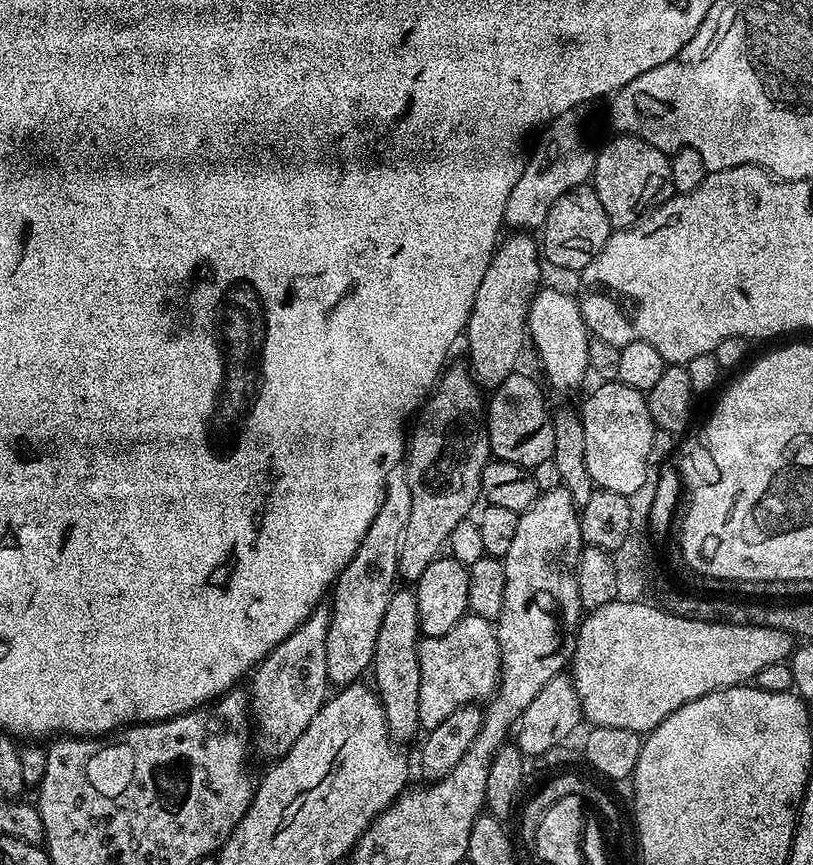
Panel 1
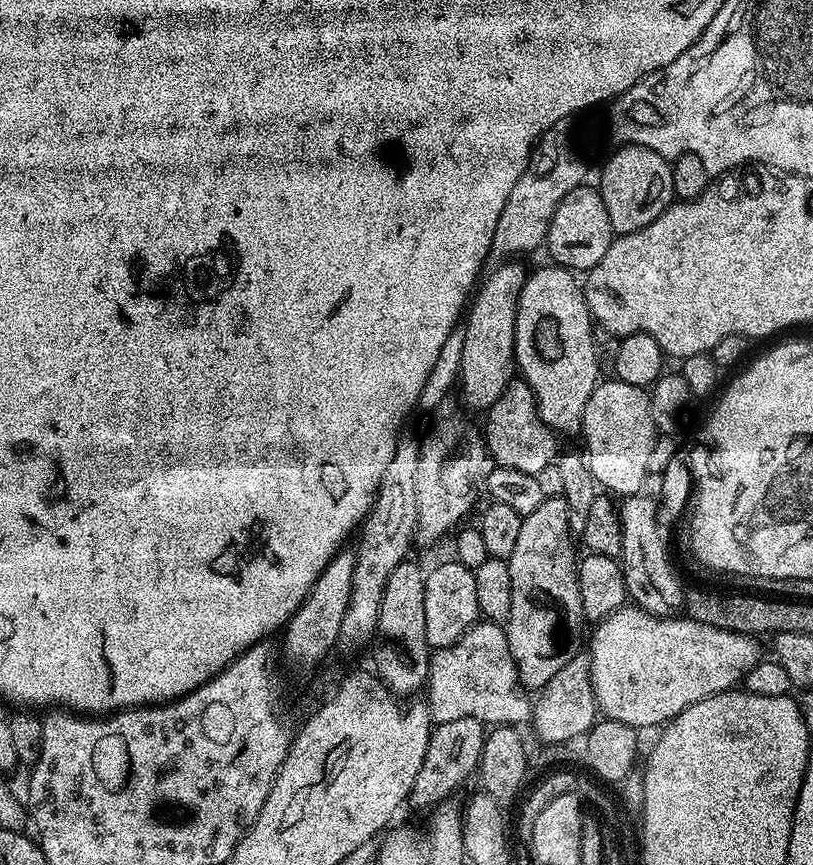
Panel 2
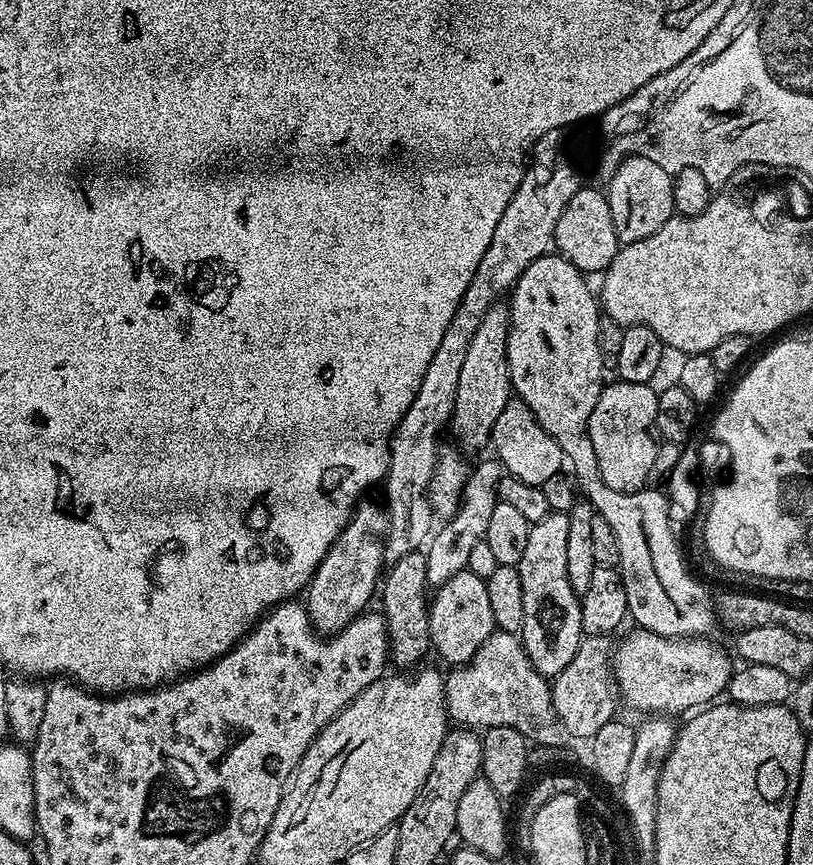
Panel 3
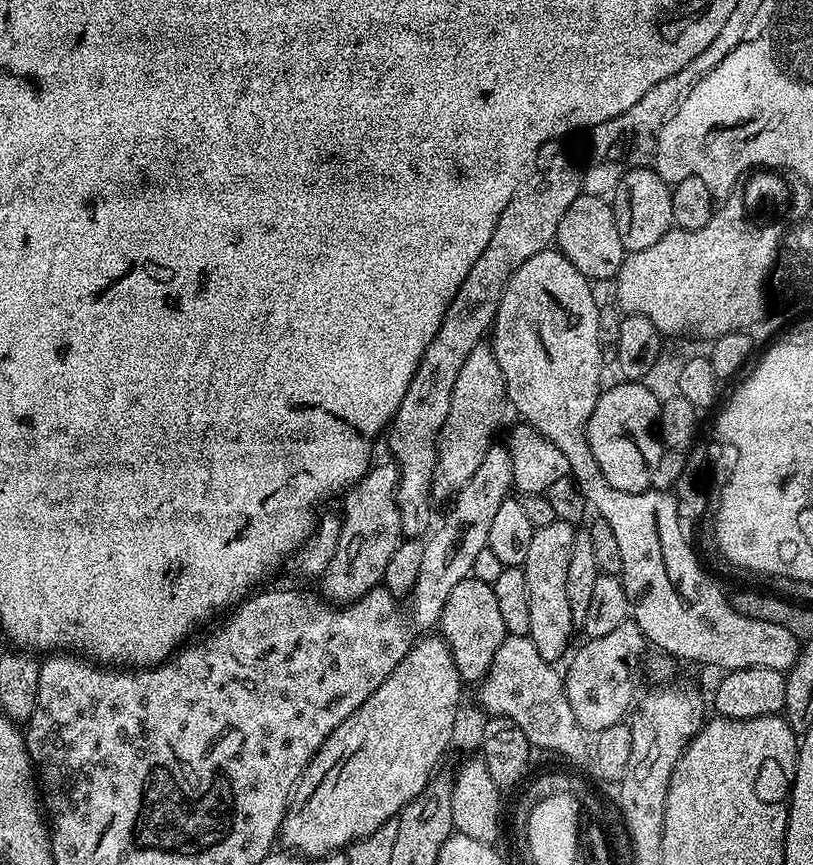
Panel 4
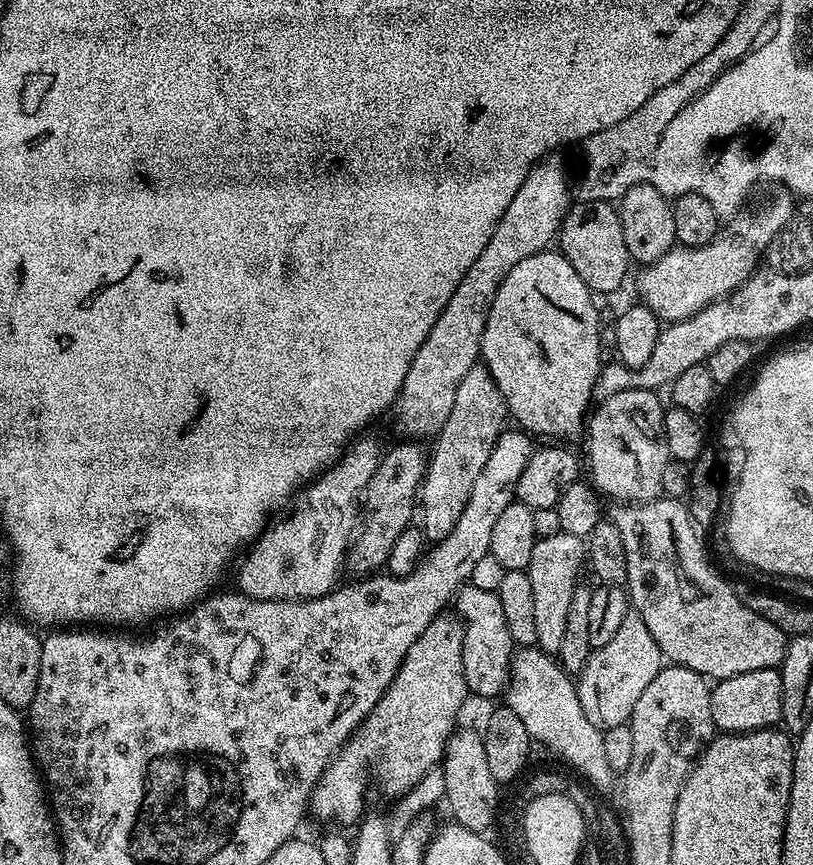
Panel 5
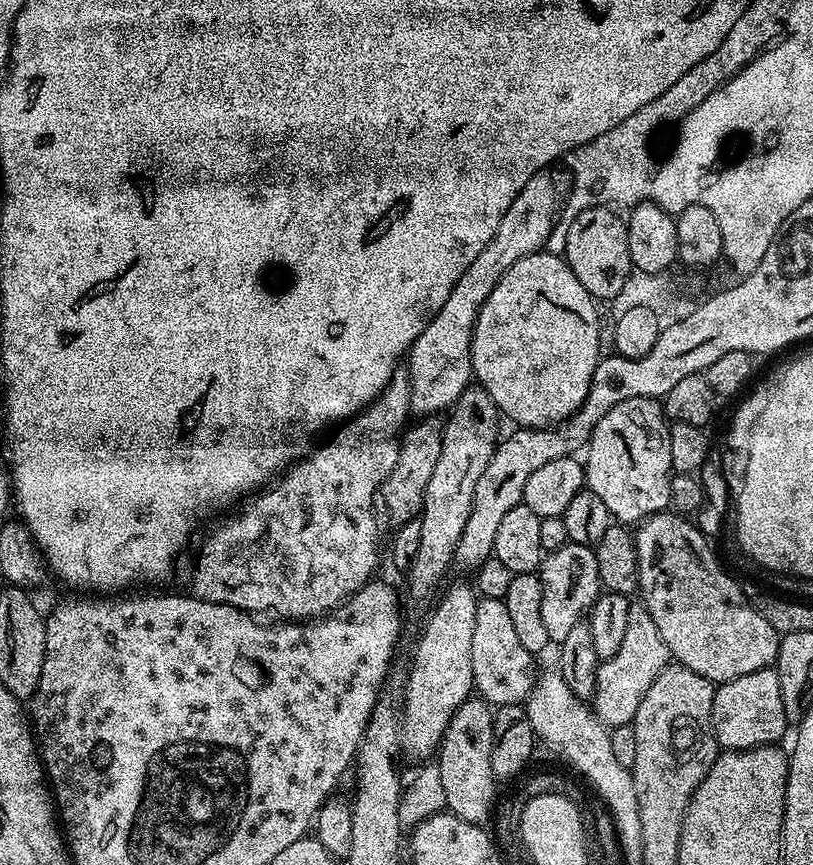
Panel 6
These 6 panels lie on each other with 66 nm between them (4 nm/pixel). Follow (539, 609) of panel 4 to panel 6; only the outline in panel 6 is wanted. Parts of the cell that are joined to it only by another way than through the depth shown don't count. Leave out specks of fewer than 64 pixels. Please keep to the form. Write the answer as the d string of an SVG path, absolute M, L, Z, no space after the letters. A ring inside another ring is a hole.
M563 544L543 557L538 575L542 582L542 626L546 626L549 641L558 642L566 638L574 622L587 617L602 594L596 553L587 544Z

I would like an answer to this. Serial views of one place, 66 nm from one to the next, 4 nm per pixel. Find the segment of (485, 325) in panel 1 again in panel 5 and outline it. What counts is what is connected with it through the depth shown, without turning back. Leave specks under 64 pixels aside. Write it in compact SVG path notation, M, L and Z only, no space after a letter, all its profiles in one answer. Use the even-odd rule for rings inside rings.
M483 366L471 368L466 378L458 382L458 394L454 394L454 406L450 409L450 418L446 418L442 430L434 437L436 449L433 450L432 456L430 452L430 459L424 470L424 483L420 485L418 493L418 508L422 516L424 512L422 531L429 541L445 540L454 530L458 518L462 518L462 512L466 510L470 490L478 478L478 473L482 470L482 466L486 466L486 458L490 458L490 450L494 450L494 442L498 442L500 433L505 431L504 420L506 421L504 399L494 378Z

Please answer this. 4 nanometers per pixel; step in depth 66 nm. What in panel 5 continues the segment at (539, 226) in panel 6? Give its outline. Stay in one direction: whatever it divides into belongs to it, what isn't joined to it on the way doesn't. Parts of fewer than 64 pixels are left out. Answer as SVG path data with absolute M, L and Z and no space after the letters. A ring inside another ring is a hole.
M541 162L532 169L532 173L522 182L518 194L514 194L514 202L506 206L506 214L498 222L490 242L486 242L486 250L478 254L474 266L466 270L462 282L458 282L458 290L454 290L450 302L446 302L446 310L438 314L438 322L434 322L434 330L426 334L426 342L422 342L422 350L414 354L414 362L410 362L410 370L406 370L406 378L400 387L400 399L394 405L396 412L396 428L401 432L401 437L412 442L431 441L442 430L446 418L450 418L450 409L454 406L454 394L458 394L458 382L466 378L471 368L477 367L480 360L480 343L482 342L482 330L486 326L486 318L490 306L494 302L494 294L498 286L522 262L522 258L530 258L534 254L545 251L548 244L557 239L560 225L564 222L564 215L568 213L570 199L568 200L568 176L560 164L548 164Z

